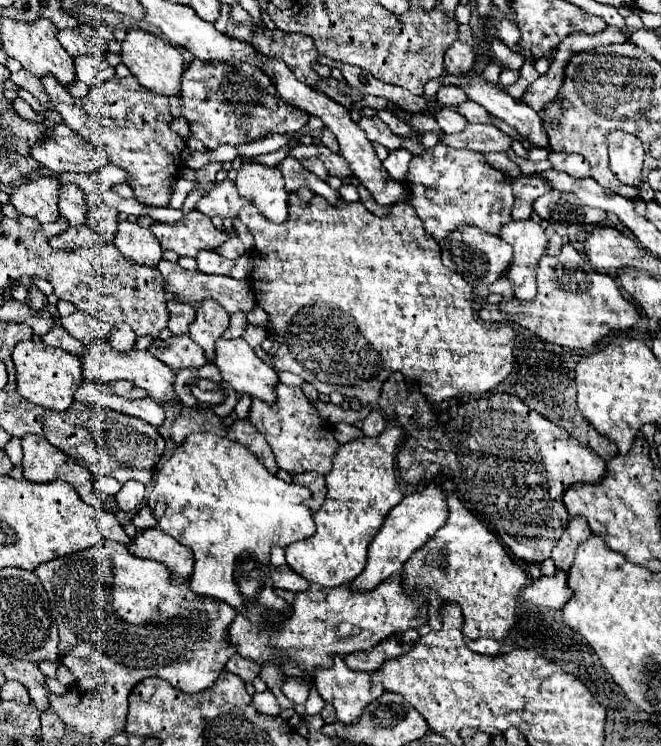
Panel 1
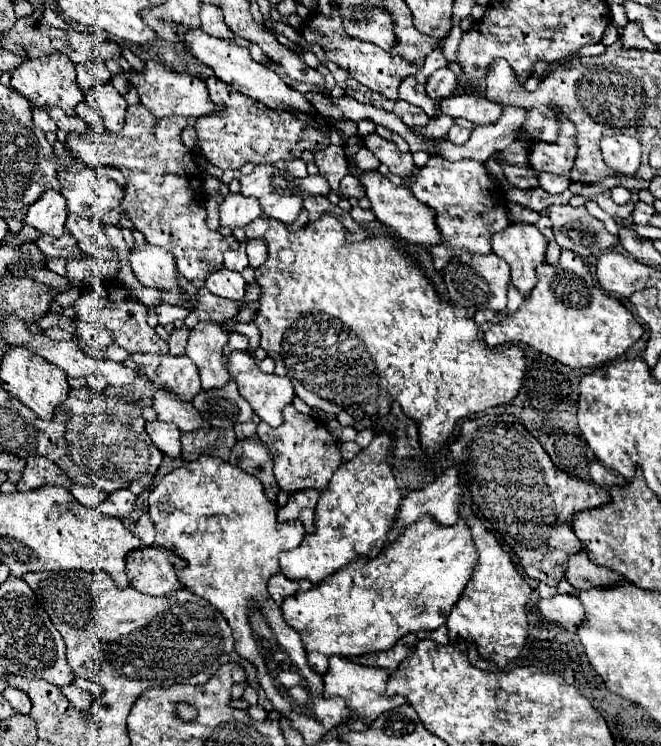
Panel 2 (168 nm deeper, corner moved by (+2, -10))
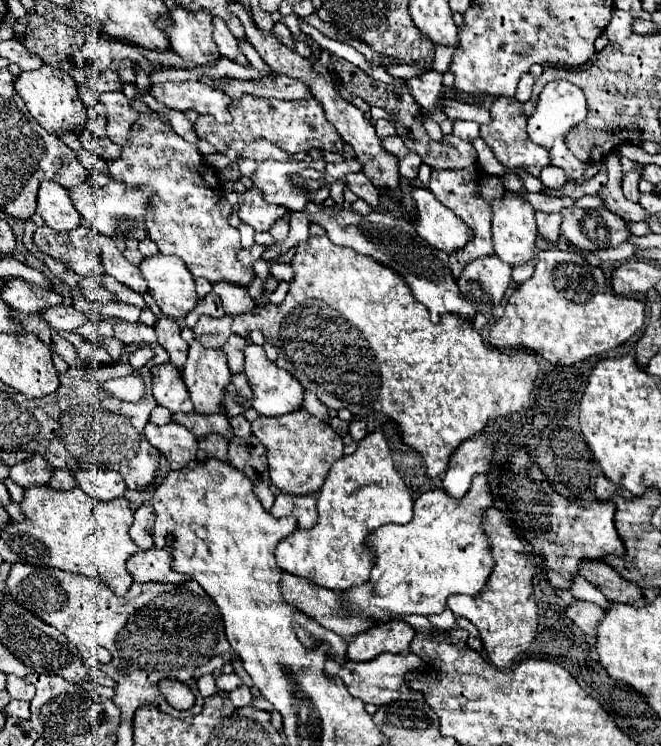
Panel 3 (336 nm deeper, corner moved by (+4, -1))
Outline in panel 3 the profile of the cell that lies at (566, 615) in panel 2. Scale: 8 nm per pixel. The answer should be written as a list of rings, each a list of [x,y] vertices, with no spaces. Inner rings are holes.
[[[577,601],[577,603],[569,605],[569,607],[565,609],[565,613],[567,613],[567,617],[569,617],[577,627],[581,627],[581,629],[583,629],[587,635],[591,635],[591,637],[597,635],[597,627],[599,627],[601,619],[605,617],[605,611],[603,611],[599,605],[587,603],[587,601]]]

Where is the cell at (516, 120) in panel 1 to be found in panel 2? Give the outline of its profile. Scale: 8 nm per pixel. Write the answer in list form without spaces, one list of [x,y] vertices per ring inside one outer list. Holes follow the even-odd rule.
[[[561,115],[559,136],[557,142],[533,142],[527,150],[527,160],[533,170],[537,172],[551,172],[551,174],[569,174],[573,166],[577,144],[573,136],[575,128],[568,118]]]

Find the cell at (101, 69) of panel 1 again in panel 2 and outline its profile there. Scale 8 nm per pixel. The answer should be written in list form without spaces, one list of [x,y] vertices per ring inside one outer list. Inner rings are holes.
[[[111,82],[107,84],[99,84],[93,86],[91,90],[83,92],[85,102],[97,110],[103,120],[105,120],[105,128],[109,132],[119,132],[123,128],[123,120],[125,120],[125,108],[127,102],[123,100],[123,96],[113,88]]]

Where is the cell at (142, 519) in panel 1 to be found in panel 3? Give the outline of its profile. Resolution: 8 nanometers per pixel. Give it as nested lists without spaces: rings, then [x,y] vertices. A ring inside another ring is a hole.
[[[141,505],[135,511],[135,521],[129,529],[129,535],[133,537],[133,541],[141,550],[147,550],[154,547],[152,537],[153,528],[153,511],[151,505]]]

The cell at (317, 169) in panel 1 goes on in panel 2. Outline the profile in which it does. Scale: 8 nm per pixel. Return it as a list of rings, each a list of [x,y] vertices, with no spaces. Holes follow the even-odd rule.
[[[295,158],[295,160],[289,160],[289,162],[277,162],[275,166],[289,172],[289,174],[293,174],[293,176],[297,176],[297,178],[307,176],[307,166],[305,166],[305,162],[301,158]]]

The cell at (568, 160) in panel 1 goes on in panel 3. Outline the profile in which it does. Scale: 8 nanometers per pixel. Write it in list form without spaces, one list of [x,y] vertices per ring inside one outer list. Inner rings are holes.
[[[547,165],[547,167],[541,171],[539,179],[543,181],[543,185],[545,185],[547,189],[561,189],[561,187],[567,183],[567,175],[565,175],[559,167],[553,167],[553,165]]]

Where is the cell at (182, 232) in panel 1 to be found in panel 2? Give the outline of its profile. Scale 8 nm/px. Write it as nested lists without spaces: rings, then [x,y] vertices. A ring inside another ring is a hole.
[[[143,104],[127,106],[127,118],[125,126],[121,132],[103,132],[103,134],[93,134],[85,132],[83,136],[77,136],[75,132],[67,134],[67,146],[73,150],[73,154],[87,162],[89,166],[113,166],[119,168],[127,180],[127,190],[121,202],[123,212],[131,218],[137,230],[145,234],[145,240],[153,246],[161,246],[169,250],[175,256],[177,270],[195,286],[203,286],[205,276],[209,272],[223,268],[221,256],[225,250],[235,250],[239,248],[239,242],[235,238],[225,238],[219,232],[213,232],[205,224],[205,208],[201,206],[203,194],[201,194],[201,168],[195,164],[193,154],[181,144],[181,130],[187,126],[183,116],[169,116],[169,118],[155,118],[149,116],[149,110]]]

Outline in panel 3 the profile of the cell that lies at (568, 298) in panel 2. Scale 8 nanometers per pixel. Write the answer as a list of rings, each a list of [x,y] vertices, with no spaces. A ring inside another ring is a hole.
[[[551,249],[539,253],[535,275],[525,283],[521,283],[509,297],[503,317],[491,327],[489,345],[497,349],[529,349],[539,353],[549,363],[573,365],[577,361],[585,361],[593,355],[601,355],[609,349],[619,347],[631,335],[635,335],[643,327],[643,323],[645,323],[643,301],[615,295],[615,291],[609,289],[603,271],[599,267],[589,265],[579,253]]]

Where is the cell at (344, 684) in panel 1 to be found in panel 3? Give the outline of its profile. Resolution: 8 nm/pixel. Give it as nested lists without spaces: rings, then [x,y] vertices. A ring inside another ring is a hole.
[[[413,653],[407,655],[379,655],[379,659],[373,659],[371,663],[351,663],[347,661],[345,665],[339,665],[337,661],[327,661],[325,663],[325,671],[327,675],[339,675],[347,687],[347,691],[353,697],[359,697],[365,703],[373,703],[373,705],[387,705],[391,701],[399,701],[399,699],[423,699],[421,691],[413,691],[411,687],[407,687],[405,683],[405,675],[407,673],[415,673],[415,671],[429,671],[431,667],[427,663],[423,663],[423,659],[419,659]]]

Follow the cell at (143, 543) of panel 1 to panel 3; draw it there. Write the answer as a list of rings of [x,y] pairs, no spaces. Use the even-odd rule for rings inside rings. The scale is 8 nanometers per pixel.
[[[157,547],[131,555],[127,559],[127,571],[139,583],[157,581],[157,583],[179,585],[179,583],[189,581],[187,575],[179,575],[171,571],[171,551],[157,549]]]

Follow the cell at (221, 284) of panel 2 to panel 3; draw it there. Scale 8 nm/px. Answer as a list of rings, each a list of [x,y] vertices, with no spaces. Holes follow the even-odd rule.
[[[215,283],[213,291],[221,297],[225,315],[243,315],[257,311],[255,301],[249,297],[247,289],[243,287],[235,287],[233,283]]]

